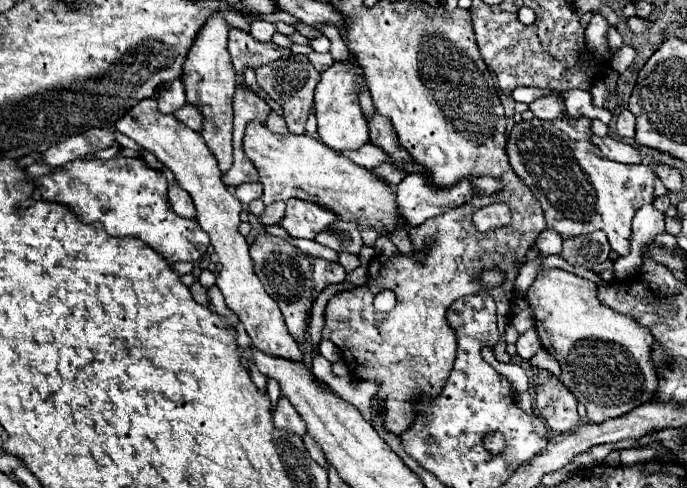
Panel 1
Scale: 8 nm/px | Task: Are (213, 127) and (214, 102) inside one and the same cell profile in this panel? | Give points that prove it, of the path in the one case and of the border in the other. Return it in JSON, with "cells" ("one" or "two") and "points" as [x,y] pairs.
{"cells":"one","points":[[212,116]]}

